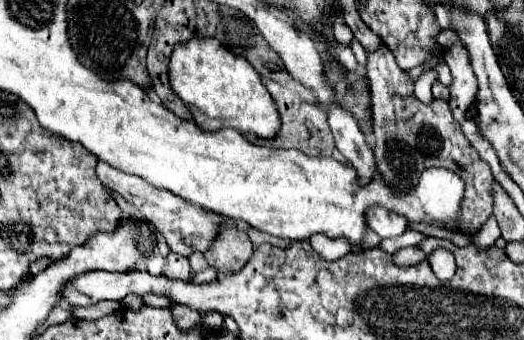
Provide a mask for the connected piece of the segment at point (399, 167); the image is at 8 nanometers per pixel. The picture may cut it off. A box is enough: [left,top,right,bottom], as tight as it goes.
[366,44,494,234]

